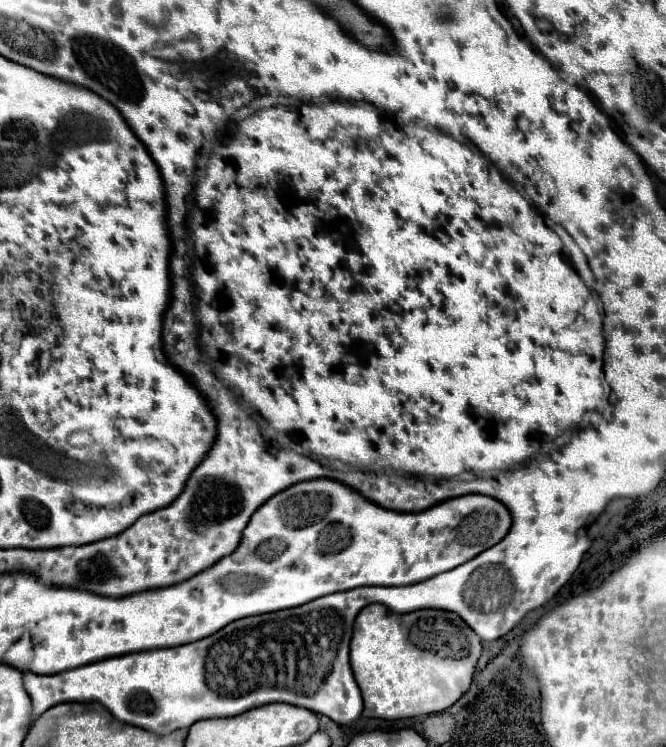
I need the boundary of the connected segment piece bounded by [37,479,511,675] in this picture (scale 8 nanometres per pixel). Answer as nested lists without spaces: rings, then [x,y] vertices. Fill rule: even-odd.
[[[335,479],[303,481],[277,493],[263,507],[259,507],[243,531],[243,541],[235,553],[223,557],[193,579],[119,599],[85,591],[47,591],[47,605],[43,607],[45,613],[61,615],[55,619],[59,621],[59,627],[51,625],[51,629],[55,629],[55,635],[51,637],[51,649],[55,649],[57,643],[57,661],[49,659],[45,663],[37,663],[37,675],[55,675],[59,671],[89,665],[81,663],[81,659],[101,661],[135,651],[193,643],[217,633],[231,621],[299,607],[307,601],[337,591],[347,591],[363,585],[413,585],[467,563],[481,551],[497,545],[509,533],[509,529],[509,509],[489,495],[461,495],[457,499],[437,503],[425,511],[401,513],[375,505],[355,489]],[[469,515],[471,531],[465,525]]]

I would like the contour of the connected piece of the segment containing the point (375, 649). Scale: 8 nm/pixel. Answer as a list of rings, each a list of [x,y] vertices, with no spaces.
[[[373,603],[367,605],[355,619],[353,627],[353,639],[351,639],[351,667],[355,673],[355,679],[359,683],[359,689],[363,693],[365,709],[363,717],[377,717],[377,719],[407,719],[407,717],[419,717],[419,715],[431,715],[441,713],[469,689],[475,665],[481,657],[481,639],[471,629],[471,655],[463,659],[451,659],[451,657],[437,657],[435,653],[419,653],[411,641],[407,641],[407,627],[403,625],[403,615],[387,609],[385,605]]]

